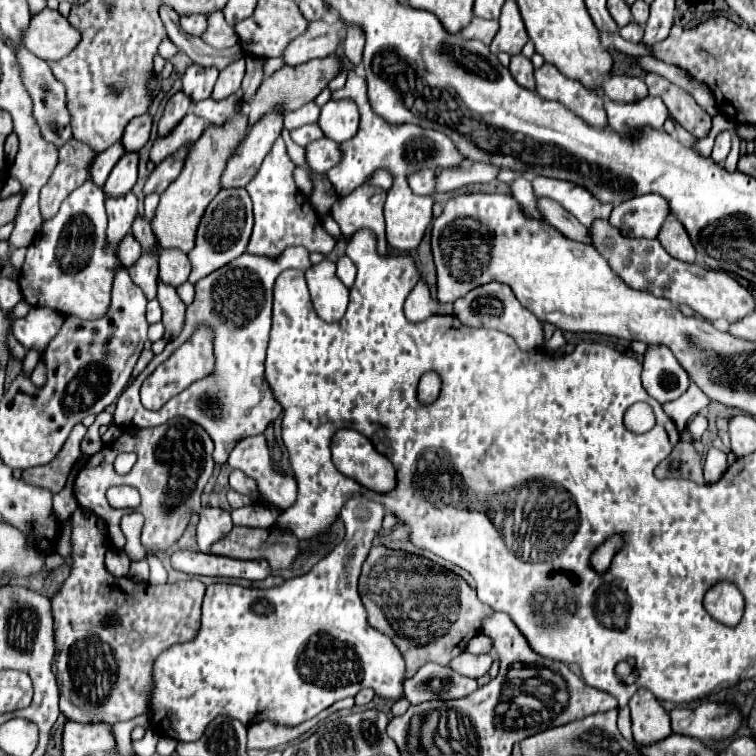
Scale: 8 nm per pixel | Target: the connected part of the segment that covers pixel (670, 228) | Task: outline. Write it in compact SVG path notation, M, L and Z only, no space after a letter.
M675 218L665 220L665 224L659 230L657 240L673 258L681 262L689 262L689 264L695 262L695 248L691 246L687 232L683 230L683 226L679 226L679 222L675 222Z

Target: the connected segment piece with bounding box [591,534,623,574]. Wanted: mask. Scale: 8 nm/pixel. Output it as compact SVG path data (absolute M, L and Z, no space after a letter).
M613 534L609 536L601 546L595 548L595 552L591 554L591 568L595 572L607 572L615 554L623 548L623 534Z

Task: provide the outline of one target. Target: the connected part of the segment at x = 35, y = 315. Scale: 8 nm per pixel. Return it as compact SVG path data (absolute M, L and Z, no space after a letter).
M31 308L25 318L13 322L13 336L27 350L37 348L43 354L49 340L59 332L61 324L63 314L47 308Z

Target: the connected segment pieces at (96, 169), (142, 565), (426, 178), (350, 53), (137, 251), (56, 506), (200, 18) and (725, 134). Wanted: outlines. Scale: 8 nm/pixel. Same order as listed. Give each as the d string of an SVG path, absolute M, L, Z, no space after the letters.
M115 144L115 146L107 148L105 152L101 152L101 154L95 158L93 166L91 166L91 182L101 188L101 186L105 184L109 172L113 170L113 166L117 164L117 160L119 160L121 156L123 156L123 146L119 146L119 144Z
M137 560L137 562L131 562L131 570L129 570L129 578L133 582L147 582L149 578L149 564L147 560Z
M421 170L411 174L409 178L409 186L415 194L435 194L435 172L433 170Z
M351 26L347 30L347 38L345 38L345 58L353 64L353 66L359 66L361 64L361 58L363 58L363 32L355 26Z
M129 234L129 238L123 238L123 246L119 246L119 260L125 268L133 266L141 256L141 246L139 242Z
M65 486L63 490L53 496L53 510L60 522L64 522L77 509L78 502L74 496L72 486Z
M189 14L189 16L179 16L179 22L181 22L181 28L189 34L195 34L195 36L201 36L207 28L207 18L203 14Z
M723 130L723 132L719 132L717 138L715 138L715 146L713 146L711 158L713 158L717 164L721 164L721 162L727 158L729 150L731 150L731 132L729 132L729 130Z

